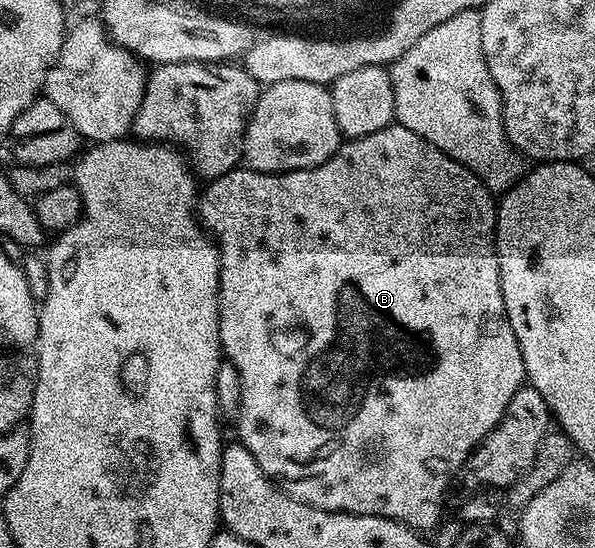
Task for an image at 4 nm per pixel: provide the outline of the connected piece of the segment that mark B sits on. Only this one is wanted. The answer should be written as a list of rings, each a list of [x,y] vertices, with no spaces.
[[[391,123],[391,124],[389,124],[389,125],[387,125],[387,126],[386,126],[386,128],[384,128],[384,129],[381,129],[381,130],[380,130],[380,131],[376,131],[376,132],[375,132],[375,133],[373,133],[373,134],[372,134],[372,135],[368,135],[368,136],[367,136],[367,137],[355,137],[355,138],[353,138],[353,139],[350,139],[350,140],[347,140],[347,141],[346,141],[346,142],[345,142],[345,143],[343,143],[343,144],[341,144],[341,145],[339,145],[339,147],[338,147],[338,150],[336,150],[336,152],[334,152],[334,155],[333,155],[333,156],[332,156],[332,157],[329,157],[329,159],[328,159],[328,160],[327,160],[327,161],[325,161],[325,162],[324,162],[324,163],[320,163],[320,164],[319,164],[319,165],[317,165],[317,167],[315,167],[315,168],[314,168],[314,169],[294,169],[294,170],[293,170],[293,171],[291,171],[291,172],[290,172],[290,173],[258,173],[258,172],[256,172],[256,170],[254,170],[254,169],[252,169],[252,168],[249,168],[249,167],[239,167],[239,168],[237,168],[237,169],[233,169],[233,170],[232,170],[232,171],[228,171],[228,172],[227,172],[227,173],[225,173],[225,174],[224,174],[224,175],[220,175],[220,176],[219,176],[219,177],[216,177],[216,178],[213,178],[213,180],[211,180],[211,181],[210,181],[210,182],[209,182],[209,184],[207,184],[207,185],[210,185],[210,186],[208,186],[208,187],[207,187],[207,189],[206,189],[206,190],[204,190],[204,191],[203,191],[203,193],[202,193],[202,190],[201,190],[201,193],[200,193],[200,196],[199,196],[199,197],[198,197],[198,198],[197,198],[197,201],[196,201],[196,217],[197,217],[197,220],[198,220],[198,221],[199,221],[199,222],[200,222],[200,224],[201,224],[201,226],[202,226],[202,228],[203,228],[203,229],[205,229],[205,230],[206,230],[206,232],[207,232],[207,233],[209,233],[209,234],[210,234],[210,236],[211,236],[211,237],[213,237],[213,239],[214,239],[214,244],[215,244],[215,245],[217,245],[217,247],[218,247],[218,254],[219,254],[219,255],[220,255],[220,279],[219,279],[219,280],[218,280],[218,326],[219,326],[219,327],[220,327],[220,343],[221,343],[221,344],[222,344],[222,352],[223,352],[223,354],[224,354],[224,357],[225,357],[225,360],[228,360],[228,361],[231,361],[231,362],[232,362],[232,364],[233,364],[233,365],[234,365],[234,366],[235,366],[235,367],[236,367],[236,371],[240,371],[240,411],[239,411],[239,412],[238,412],[238,419],[237,419],[237,422],[236,422],[236,428],[238,428],[238,437],[237,437],[237,440],[238,440],[238,441],[239,441],[239,442],[240,442],[240,443],[241,443],[241,445],[243,445],[243,446],[244,446],[244,448],[245,448],[245,449],[246,449],[246,450],[248,450],[248,451],[249,451],[249,452],[250,452],[250,453],[251,453],[251,455],[253,455],[253,457],[254,457],[254,458],[255,458],[255,459],[256,459],[256,463],[257,463],[257,464],[258,464],[258,465],[259,465],[259,467],[261,467],[261,469],[262,469],[262,472],[263,472],[263,473],[265,473],[265,474],[266,474],[266,476],[267,476],[267,477],[269,477],[269,478],[270,478],[270,480],[271,480],[271,481],[273,481],[273,482],[275,482],[275,483],[277,483],[277,484],[278,484],[278,485],[279,485],[279,486],[280,486],[280,488],[281,488],[281,490],[282,490],[282,492],[283,492],[283,493],[286,493],[286,494],[287,494],[287,495],[288,495],[288,496],[289,496],[289,497],[294,497],[294,498],[296,498],[296,499],[297,499],[297,501],[302,501],[302,502],[303,502],[303,503],[304,503],[304,504],[305,504],[305,505],[311,505],[311,506],[312,506],[312,507],[316,507],[316,508],[317,508],[317,509],[323,509],[323,510],[324,510],[324,511],[328,511],[328,512],[329,512],[329,513],[351,513],[351,514],[352,514],[352,515],[372,515],[372,516],[373,516],[373,517],[387,517],[387,518],[388,518],[388,519],[392,519],[392,520],[393,520],[393,521],[398,521],[398,522],[399,522],[399,523],[400,523],[400,524],[402,524],[402,525],[407,525],[407,527],[409,527],[409,528],[410,528],[410,529],[412,529],[412,530],[415,530],[415,531],[427,531],[427,530],[426,530],[426,529],[430,529],[430,528],[432,528],[432,527],[433,527],[433,525],[434,525],[434,524],[436,524],[436,523],[437,523],[437,521],[438,521],[438,520],[440,520],[440,519],[441,519],[441,517],[442,517],[442,496],[444,496],[444,495],[445,495],[445,493],[446,493],[446,488],[448,488],[448,487],[449,487],[449,485],[450,485],[450,476],[452,476],[452,475],[453,475],[453,473],[454,473],[454,472],[456,472],[456,471],[457,471],[457,469],[458,469],[458,468],[460,468],[460,467],[461,467],[461,465],[462,465],[462,468],[463,468],[463,466],[465,466],[465,465],[466,465],[466,464],[467,464],[467,462],[469,462],[469,460],[470,460],[470,455],[471,455],[471,453],[473,453],[473,452],[474,452],[474,450],[475,450],[475,449],[477,449],[477,448],[478,448],[478,444],[480,444],[480,443],[481,443],[481,442],[482,442],[482,440],[483,440],[483,439],[484,439],[484,438],[485,438],[485,437],[487,437],[487,435],[488,435],[488,434],[489,434],[489,433],[491,433],[491,432],[492,432],[492,431],[493,431],[493,430],[494,430],[494,428],[495,428],[495,427],[496,427],[496,423],[500,423],[500,419],[501,419],[501,418],[502,418],[502,416],[503,416],[503,415],[504,415],[504,411],[505,411],[505,410],[506,410],[506,408],[507,408],[507,407],[508,407],[508,403],[512,403],[512,395],[516,395],[516,391],[520,391],[520,390],[521,390],[521,389],[522,389],[522,386],[523,386],[523,384],[524,384],[524,382],[525,382],[525,381],[526,381],[526,368],[525,368],[525,367],[524,367],[524,359],[523,359],[523,358],[522,358],[522,356],[521,356],[521,355],[520,355],[520,343],[516,343],[516,335],[515,335],[515,334],[514,334],[514,332],[513,332],[513,331],[512,331],[512,327],[511,327],[511,326],[510,326],[510,324],[509,324],[509,323],[508,323],[508,315],[507,315],[507,314],[506,314],[506,308],[505,308],[505,307],[504,307],[504,295],[503,295],[503,294],[502,294],[502,288],[501,288],[501,287],[500,287],[500,267],[499,267],[499,266],[498,266],[498,247],[497,247],[497,244],[496,244],[496,226],[497,226],[497,223],[498,223],[498,214],[497,214],[497,212],[496,212],[496,201],[495,201],[495,198],[494,198],[494,197],[493,197],[493,196],[492,196],[492,194],[491,194],[491,192],[490,192],[490,190],[488,190],[488,189],[486,189],[486,188],[485,188],[485,187],[484,187],[484,183],[483,183],[483,182],[482,182],[482,181],[481,181],[481,180],[480,180],[480,179],[479,179],[479,178],[478,178],[478,177],[477,177],[477,176],[476,176],[476,175],[475,175],[475,173],[473,173],[473,172],[472,172],[472,171],[468,171],[468,170],[467,170],[467,169],[466,169],[466,168],[465,168],[465,167],[463,167],[463,166],[462,166],[462,165],[461,165],[461,164],[460,164],[460,163],[456,163],[456,162],[455,162],[455,161],[454,161],[454,160],[452,160],[452,158],[450,158],[450,157],[449,157],[449,156],[448,156],[448,155],[444,155],[444,154],[443,154],[443,153],[442,153],[442,152],[441,152],[441,151],[440,151],[440,150],[439,150],[439,149],[437,149],[437,148],[436,148],[436,147],[432,147],[432,143],[428,143],[428,142],[427,142],[427,141],[425,141],[425,140],[424,140],[424,139],[420,139],[420,135],[416,135],[416,131],[408,131],[408,127],[404,127],[404,126],[403,126],[403,125],[399,125],[399,124],[397,124],[397,123]]]

